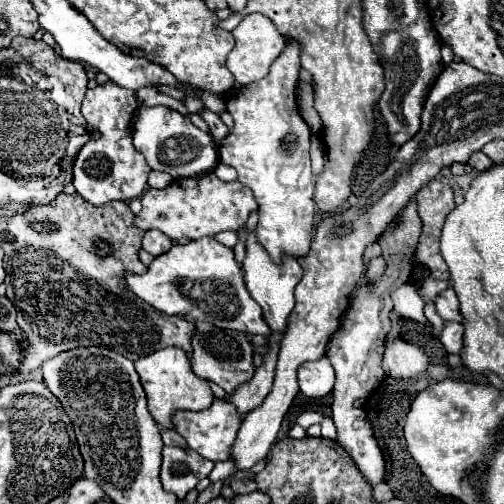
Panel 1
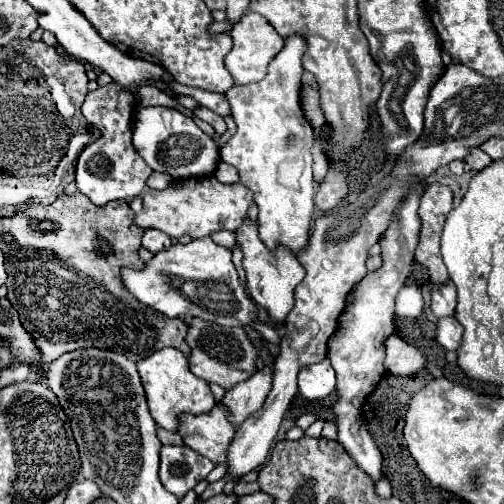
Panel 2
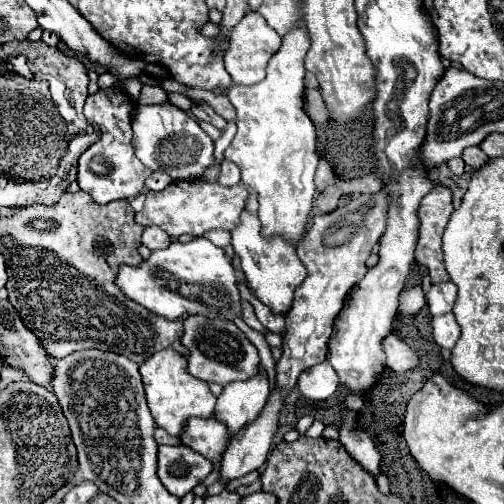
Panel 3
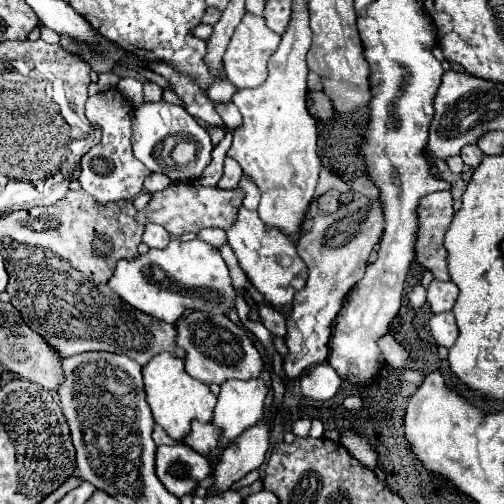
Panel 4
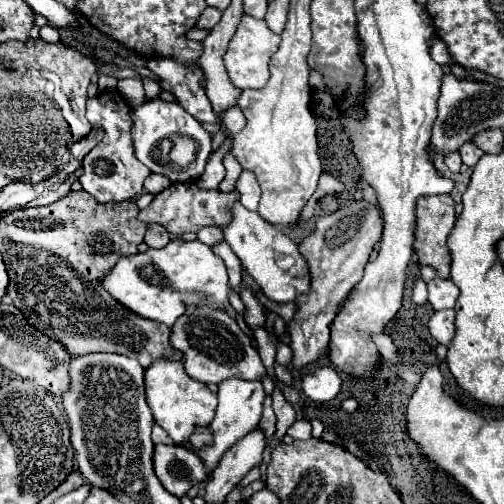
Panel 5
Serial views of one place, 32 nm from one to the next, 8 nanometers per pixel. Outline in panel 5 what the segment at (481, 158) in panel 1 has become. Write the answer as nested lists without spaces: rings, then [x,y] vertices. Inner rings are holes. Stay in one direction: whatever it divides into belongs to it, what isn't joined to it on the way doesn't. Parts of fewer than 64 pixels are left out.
[[[466,142],[466,144],[462,144],[460,146],[460,156],[462,156],[462,162],[466,164],[466,166],[474,166],[478,160],[480,160],[480,156],[484,154],[480,148],[476,148],[472,142]]]

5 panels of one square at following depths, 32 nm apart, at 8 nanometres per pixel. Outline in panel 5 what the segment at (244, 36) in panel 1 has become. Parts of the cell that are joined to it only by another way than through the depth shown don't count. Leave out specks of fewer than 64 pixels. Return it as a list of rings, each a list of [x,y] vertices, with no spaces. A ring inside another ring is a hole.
[[[248,14],[242,16],[230,44],[228,44],[228,50],[224,54],[224,66],[226,66],[226,72],[232,80],[232,84],[240,90],[246,90],[246,88],[264,88],[264,84],[268,82],[270,78],[270,70],[268,70],[268,62],[272,58],[272,54],[278,50],[280,46],[280,36],[274,34],[264,20],[256,20]]]

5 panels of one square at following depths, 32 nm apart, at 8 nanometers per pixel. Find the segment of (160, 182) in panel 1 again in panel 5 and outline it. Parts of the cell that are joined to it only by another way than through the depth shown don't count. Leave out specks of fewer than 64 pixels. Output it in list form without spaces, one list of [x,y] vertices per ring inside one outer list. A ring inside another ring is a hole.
[[[150,174],[150,176],[144,180],[144,190],[146,190],[146,192],[152,192],[152,194],[158,194],[158,192],[164,190],[168,184],[170,184],[170,180],[168,180],[166,176]]]

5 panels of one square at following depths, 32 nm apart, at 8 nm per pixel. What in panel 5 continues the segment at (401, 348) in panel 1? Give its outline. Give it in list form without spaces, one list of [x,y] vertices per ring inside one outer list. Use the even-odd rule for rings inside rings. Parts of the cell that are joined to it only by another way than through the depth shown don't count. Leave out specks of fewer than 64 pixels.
[[[376,334],[376,336],[372,336],[372,338],[374,338],[374,344],[376,344],[378,352],[380,352],[386,360],[392,360],[392,362],[400,360],[400,354],[398,354],[398,350],[396,350],[396,346],[394,346],[394,342],[392,342],[392,338],[390,338],[388,334]]]

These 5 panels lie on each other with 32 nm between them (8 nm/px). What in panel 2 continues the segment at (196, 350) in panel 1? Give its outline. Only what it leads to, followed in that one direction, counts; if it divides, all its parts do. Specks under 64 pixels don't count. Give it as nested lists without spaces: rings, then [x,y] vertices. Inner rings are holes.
[[[192,318],[188,322],[188,334],[186,344],[190,346],[190,372],[206,382],[216,382],[222,388],[230,388],[236,382],[248,380],[252,374],[256,374],[256,360],[258,350],[248,340],[242,328],[226,328],[216,322],[206,322],[202,318]]]

